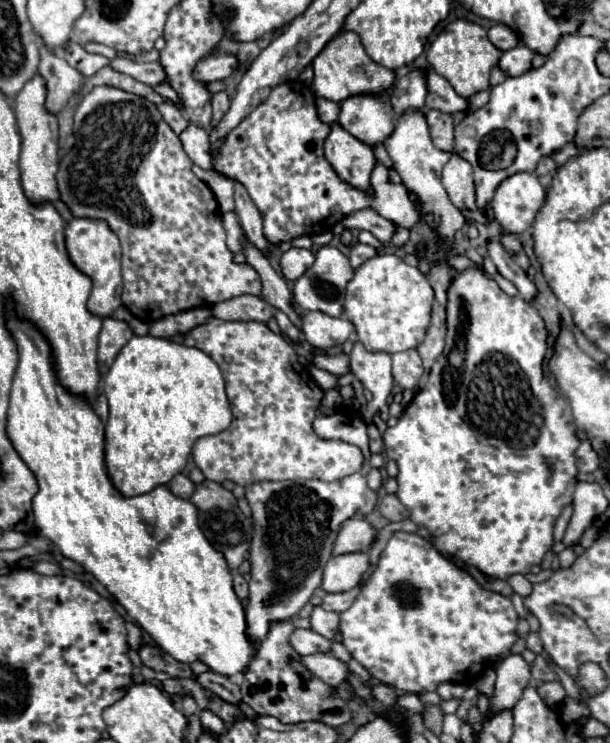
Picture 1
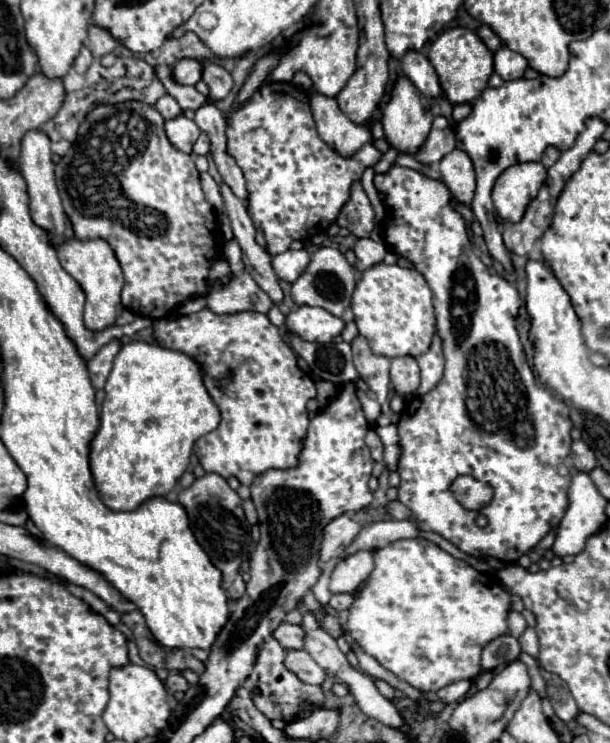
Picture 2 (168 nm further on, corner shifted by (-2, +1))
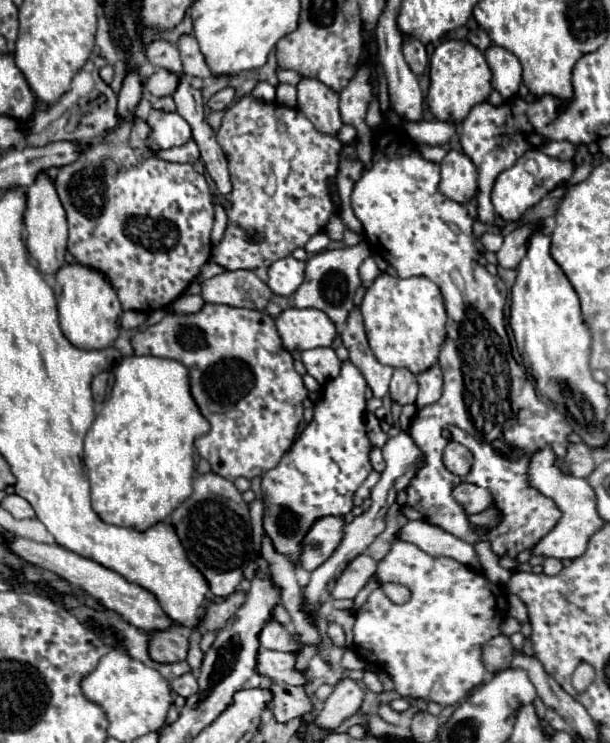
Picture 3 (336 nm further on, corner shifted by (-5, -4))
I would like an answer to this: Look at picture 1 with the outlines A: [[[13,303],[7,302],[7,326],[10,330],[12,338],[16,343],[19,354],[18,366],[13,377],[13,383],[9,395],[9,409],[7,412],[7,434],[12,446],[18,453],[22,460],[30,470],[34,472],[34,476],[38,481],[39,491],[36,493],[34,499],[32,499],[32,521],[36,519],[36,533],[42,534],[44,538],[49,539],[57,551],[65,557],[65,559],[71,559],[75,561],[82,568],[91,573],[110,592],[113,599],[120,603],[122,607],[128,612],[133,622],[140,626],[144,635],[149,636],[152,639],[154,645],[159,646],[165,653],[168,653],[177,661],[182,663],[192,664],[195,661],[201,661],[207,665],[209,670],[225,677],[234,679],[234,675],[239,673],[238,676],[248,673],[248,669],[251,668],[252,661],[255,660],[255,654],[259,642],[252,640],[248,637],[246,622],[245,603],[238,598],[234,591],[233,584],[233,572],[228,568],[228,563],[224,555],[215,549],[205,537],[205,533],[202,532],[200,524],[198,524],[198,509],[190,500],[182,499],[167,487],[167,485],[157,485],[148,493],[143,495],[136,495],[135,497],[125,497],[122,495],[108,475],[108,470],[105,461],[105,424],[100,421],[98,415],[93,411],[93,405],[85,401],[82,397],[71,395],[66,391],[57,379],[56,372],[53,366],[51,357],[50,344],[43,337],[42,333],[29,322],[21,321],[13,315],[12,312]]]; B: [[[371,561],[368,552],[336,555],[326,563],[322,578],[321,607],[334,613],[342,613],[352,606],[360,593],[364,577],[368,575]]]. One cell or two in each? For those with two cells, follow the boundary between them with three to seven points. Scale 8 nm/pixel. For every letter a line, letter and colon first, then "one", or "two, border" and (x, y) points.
A: one
B: two, border (360, 586), (357, 585), (341, 592), (322, 593)

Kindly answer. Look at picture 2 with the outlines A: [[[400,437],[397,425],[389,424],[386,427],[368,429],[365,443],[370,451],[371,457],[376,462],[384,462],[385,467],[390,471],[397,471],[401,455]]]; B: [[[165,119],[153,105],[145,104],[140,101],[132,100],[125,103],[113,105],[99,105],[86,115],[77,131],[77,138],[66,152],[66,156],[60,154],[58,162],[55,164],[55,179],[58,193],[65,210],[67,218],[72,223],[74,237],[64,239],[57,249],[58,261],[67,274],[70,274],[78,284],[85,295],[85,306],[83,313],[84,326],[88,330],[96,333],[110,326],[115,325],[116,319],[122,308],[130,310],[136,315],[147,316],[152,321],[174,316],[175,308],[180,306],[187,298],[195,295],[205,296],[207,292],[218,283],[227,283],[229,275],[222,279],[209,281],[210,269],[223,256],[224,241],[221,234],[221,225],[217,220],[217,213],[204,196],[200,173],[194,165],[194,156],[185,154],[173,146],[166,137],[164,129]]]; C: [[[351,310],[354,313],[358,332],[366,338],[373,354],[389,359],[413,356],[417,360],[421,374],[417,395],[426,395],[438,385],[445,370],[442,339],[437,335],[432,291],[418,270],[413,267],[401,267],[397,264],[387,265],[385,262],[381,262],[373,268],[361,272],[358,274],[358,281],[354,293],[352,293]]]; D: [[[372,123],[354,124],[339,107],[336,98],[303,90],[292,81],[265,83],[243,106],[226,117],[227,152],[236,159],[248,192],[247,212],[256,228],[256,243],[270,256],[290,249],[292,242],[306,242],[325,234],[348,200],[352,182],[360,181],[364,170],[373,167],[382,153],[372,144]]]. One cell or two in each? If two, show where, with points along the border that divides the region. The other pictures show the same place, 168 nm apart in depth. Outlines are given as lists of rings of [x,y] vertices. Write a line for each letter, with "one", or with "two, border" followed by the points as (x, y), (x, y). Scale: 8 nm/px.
A: two, border (375, 429), (374, 431), (379, 437), (383, 448), (383, 460)
B: two, border (74, 237), (83, 240), (99, 238), (109, 245), (123, 275), (120, 293), (122, 307)
C: two, border (436, 334), (431, 340), (429, 348), (414, 358)
D: two, border (310, 91), (309, 107), (315, 130), (341, 155), (351, 155), (364, 143), (371, 141)

